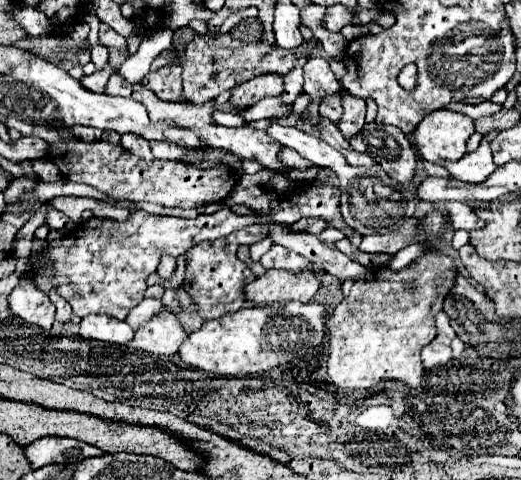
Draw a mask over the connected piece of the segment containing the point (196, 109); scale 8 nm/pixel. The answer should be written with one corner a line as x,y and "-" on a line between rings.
112,73
104,93
110,95
120,95
126,99
134,99
138,103
142,103
150,115
152,121
174,121
174,125
182,127
182,129
190,129
192,133
196,133
200,137
202,143
210,145
210,147
220,147
220,149
228,149
232,153
236,153
240,159
256,159
262,163
262,167
272,169
272,171
284,171
286,167
278,161
278,143
272,141
268,137
266,131
258,131
258,129
232,129
232,127
224,127
218,125
212,119
210,113
210,103
204,105
188,105
188,103
172,103
172,101
162,101
158,99
150,89
146,89
144,85
130,85
128,81
122,81
122,77
118,77
118,73

